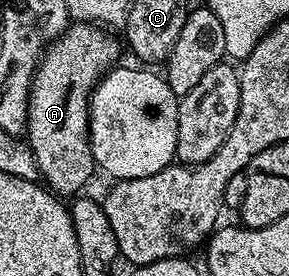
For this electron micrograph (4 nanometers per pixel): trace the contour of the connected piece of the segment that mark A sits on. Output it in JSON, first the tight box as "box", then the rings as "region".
{"box":[27,23,123,199],"region":[[[73,23],[45,51],[45,56],[37,64],[37,70],[29,92],[29,128],[27,143],[35,155],[35,163],[39,163],[40,180],[56,196],[62,199],[72,198],[80,194],[81,189],[93,177],[95,162],[92,147],[89,144],[89,107],[90,97],[98,85],[98,81],[114,68],[122,59],[123,45],[112,37],[108,28],[92,23]]]}

